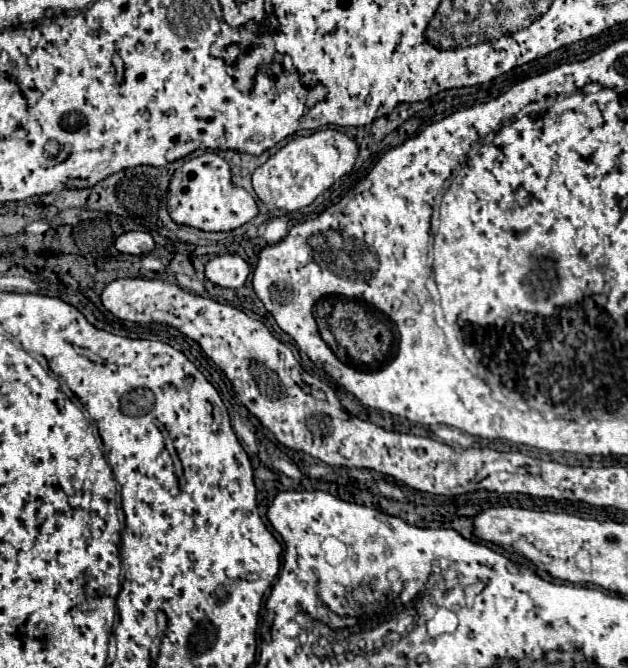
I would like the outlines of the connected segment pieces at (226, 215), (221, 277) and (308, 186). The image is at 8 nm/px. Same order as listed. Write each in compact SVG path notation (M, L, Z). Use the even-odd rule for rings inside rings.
M205 152L187 160L171 178L169 184L169 214L177 224L193 226L205 232L229 232L257 214L257 204L253 196L231 184L229 164L215 152Z
M223 254L209 260L205 266L205 276L223 288L241 288L249 276L249 266L241 256Z
M317 130L311 136L293 138L287 146L275 152L263 166L253 172L253 190L261 202L273 204L287 212L309 206L317 196L331 188L343 174L347 174L357 158L355 140L337 130Z

